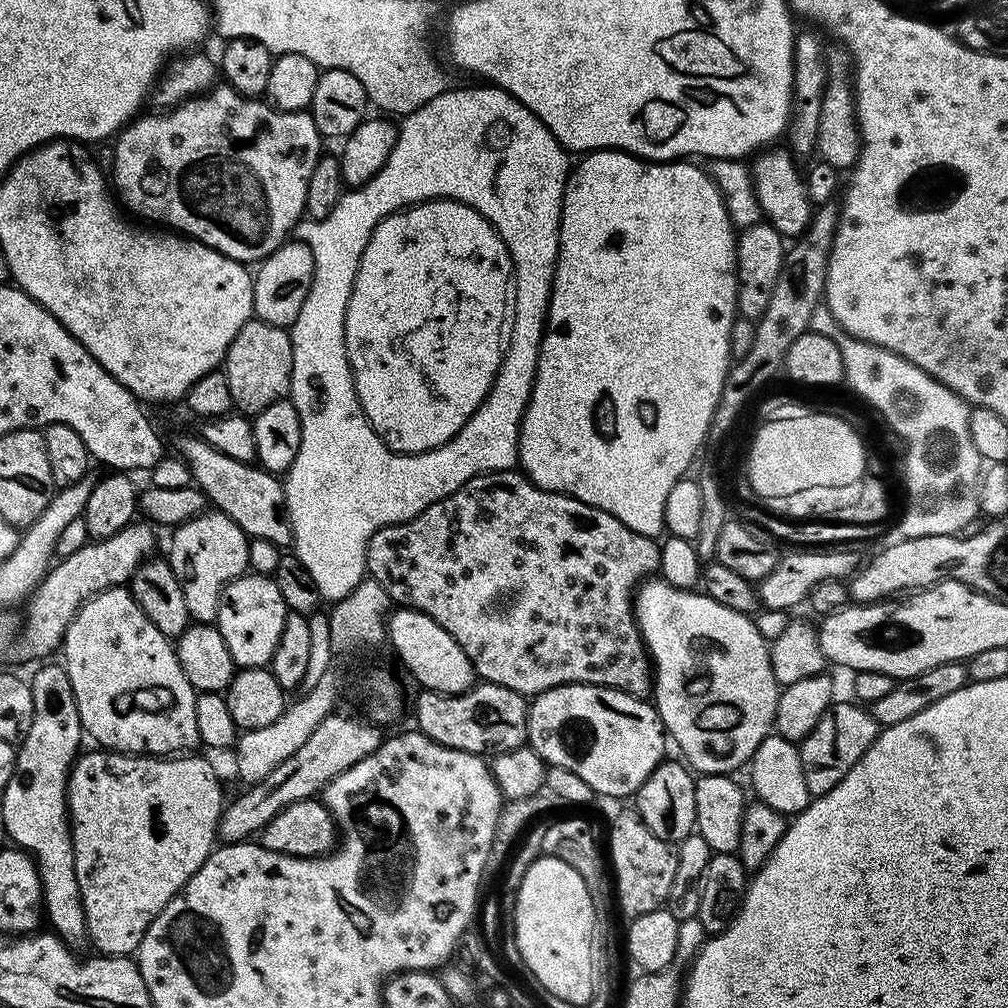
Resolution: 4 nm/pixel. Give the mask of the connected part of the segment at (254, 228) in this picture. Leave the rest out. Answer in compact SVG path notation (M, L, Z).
M220 82L209 88L207 92L192 97L191 100L179 104L176 108L160 110L152 114L156 116L144 115L137 115L136 119L115 137L114 147L111 149L114 154L114 170L111 179L114 181L114 188L118 196L118 191L120 191L119 199L122 201L123 207L129 213L137 212L138 215L145 216L148 220L157 220L160 223L157 225L167 226L189 238L201 240L206 246L218 250L222 255L230 257L231 260L241 262L265 260L271 252L278 250L280 245L293 235L293 228L305 215L304 203L310 174L313 174L315 164L322 155L322 149L320 149L322 137L319 130L316 129L311 111L277 112L271 104L263 99L246 97L240 92L234 91L226 82Z

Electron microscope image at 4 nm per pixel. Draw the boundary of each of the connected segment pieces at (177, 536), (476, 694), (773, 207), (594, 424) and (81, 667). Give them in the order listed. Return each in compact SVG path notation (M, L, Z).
M206 510L201 516L195 516L184 524L176 525L171 529L170 536L172 541L168 544L166 559L182 586L183 597L186 598L186 607L191 619L202 624L212 624L218 614L220 591L230 581L236 580L249 571L248 542L250 538L231 518L215 510Z
M476 682L456 696L427 690L419 694L415 727L442 746L487 757L489 754L523 748L528 744L529 701L506 686Z
M772 146L755 153L750 164L752 185L767 223L772 224L774 230L778 230L785 238L799 238L812 220L814 205L808 196L805 177L796 169L797 161L793 153L787 147L780 147Z
M597 150L589 152L583 157L580 165L573 167L568 173L568 183L564 186L564 201L562 202L562 218L560 219L560 249L556 259L556 273L552 279L552 298L548 301L548 318L544 326L544 337L540 339L540 346L536 358L536 371L532 381L532 393L528 399L528 408L524 412L524 417L520 423L520 451L518 453L518 464L525 476L537 484L542 490L560 492L564 496L572 496L578 502L586 502L595 508L606 510L618 522L622 522L630 530L634 530L643 536L659 537L659 532L665 531L664 511L666 510L666 498L670 498L670 490L679 480L685 479L688 467L692 464L692 459L700 452L700 447L705 446L708 439L708 427L715 407L718 406L719 395L722 394L723 382L730 367L730 357L732 356L732 343L730 334L732 326L737 319L736 311L736 237L737 229L728 218L728 211L724 205L722 194L718 186L712 181L711 176L703 167L699 168L699 163L689 162L687 159L669 160L667 162L657 162L654 160L642 160L638 156L631 156L629 152L619 150Z
M127 587L107 588L83 604L66 630L63 652L62 666L68 671L70 686L74 690L80 727L100 743L97 745L101 749L128 752L132 756L171 757L187 753L200 744L196 721L198 693L190 686L186 674L182 674L173 641L150 622Z

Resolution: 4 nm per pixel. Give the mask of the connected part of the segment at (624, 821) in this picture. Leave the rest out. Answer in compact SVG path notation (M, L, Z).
M635 810L620 812L613 818L606 852L610 857L610 872L614 877L614 900L620 903L625 917L650 914L650 910L667 905L670 885L674 882L674 870L678 870L676 848L667 840L658 838L658 834L650 834Z

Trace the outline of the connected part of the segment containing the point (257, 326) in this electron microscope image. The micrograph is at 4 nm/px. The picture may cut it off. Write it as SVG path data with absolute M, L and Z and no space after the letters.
M258 319L247 320L230 342L222 370L230 382L230 398L237 413L254 418L266 406L285 399L292 386L292 338L289 329Z

